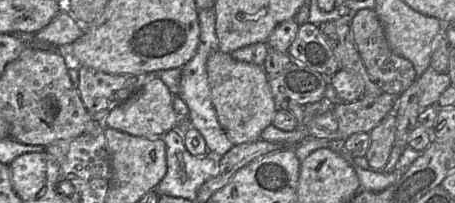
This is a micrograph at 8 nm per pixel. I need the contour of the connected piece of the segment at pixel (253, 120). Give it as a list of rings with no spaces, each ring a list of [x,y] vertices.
[[[219,49],[207,59],[206,70],[217,119],[233,145],[261,139],[262,131],[272,124],[277,105],[270,91],[268,76],[262,66],[235,60]]]

